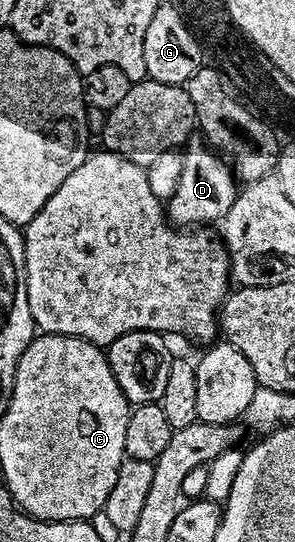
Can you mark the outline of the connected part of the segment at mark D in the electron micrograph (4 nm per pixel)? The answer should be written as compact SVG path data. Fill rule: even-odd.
M189 136L187 144L183 145L183 152L180 173L176 176L176 189L173 190L172 197L166 200L166 215L176 226L215 225L223 220L226 210L234 206L238 181L232 169L228 167L228 162L208 147L203 136Z

